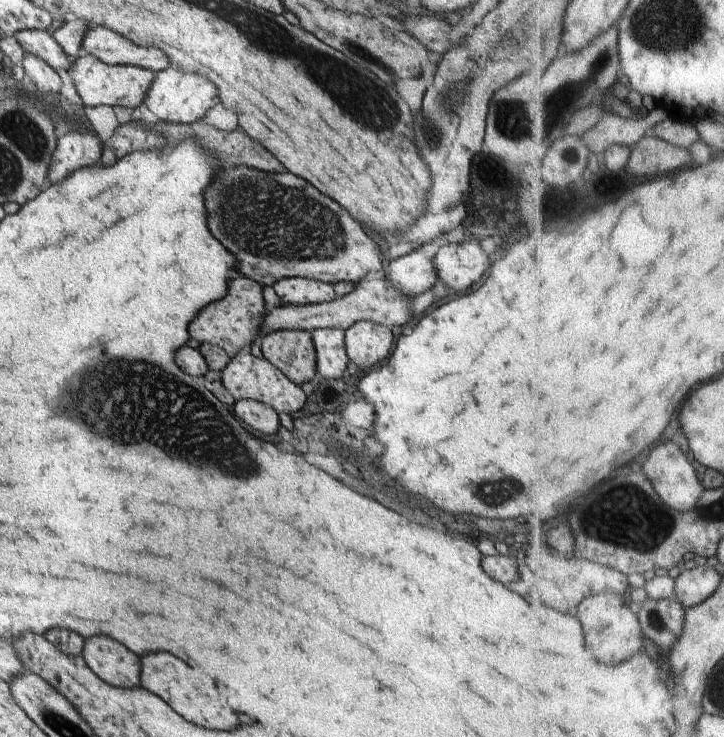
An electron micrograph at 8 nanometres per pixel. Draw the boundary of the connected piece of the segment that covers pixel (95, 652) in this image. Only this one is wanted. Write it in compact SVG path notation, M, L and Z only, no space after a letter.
M88 638L82 655L94 674L112 686L130 688L141 684L141 658L112 638Z

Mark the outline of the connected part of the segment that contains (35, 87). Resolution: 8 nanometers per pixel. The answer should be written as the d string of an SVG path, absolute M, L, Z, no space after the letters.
M25 52L23 60L25 73L32 78L30 91L44 94L58 94L62 88L62 80L53 68L50 68L42 59Z

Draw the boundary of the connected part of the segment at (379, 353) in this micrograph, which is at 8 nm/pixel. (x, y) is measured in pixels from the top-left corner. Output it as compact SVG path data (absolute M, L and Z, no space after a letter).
M358 321L345 330L345 349L349 361L362 372L385 362L391 354L397 330L372 321Z

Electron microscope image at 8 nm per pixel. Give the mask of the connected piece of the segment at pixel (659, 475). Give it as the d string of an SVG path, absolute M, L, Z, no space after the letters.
M677 439L666 441L651 451L641 470L654 482L662 500L681 511L689 511L694 508L707 489L704 481L700 480L700 474L698 474L696 466L688 458L688 454L682 450L682 446Z

